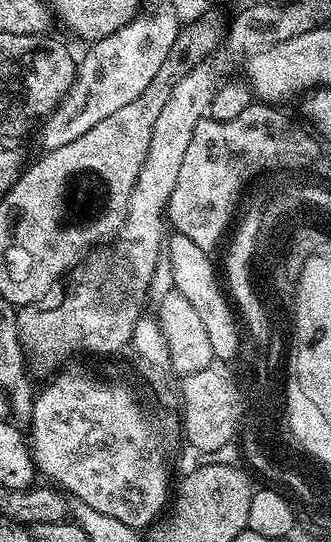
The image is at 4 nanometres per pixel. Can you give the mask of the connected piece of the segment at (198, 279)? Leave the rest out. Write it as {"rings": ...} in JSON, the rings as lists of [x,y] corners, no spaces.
{"rings":[[[174,234],[168,240],[168,256],[170,252],[170,276],[174,279],[173,291],[184,294],[188,302],[197,310],[203,325],[208,330],[208,339],[212,345],[215,361],[230,360],[239,355],[240,324],[236,319],[235,309],[220,283],[220,276],[214,273],[211,253],[200,250],[196,242]]]}

